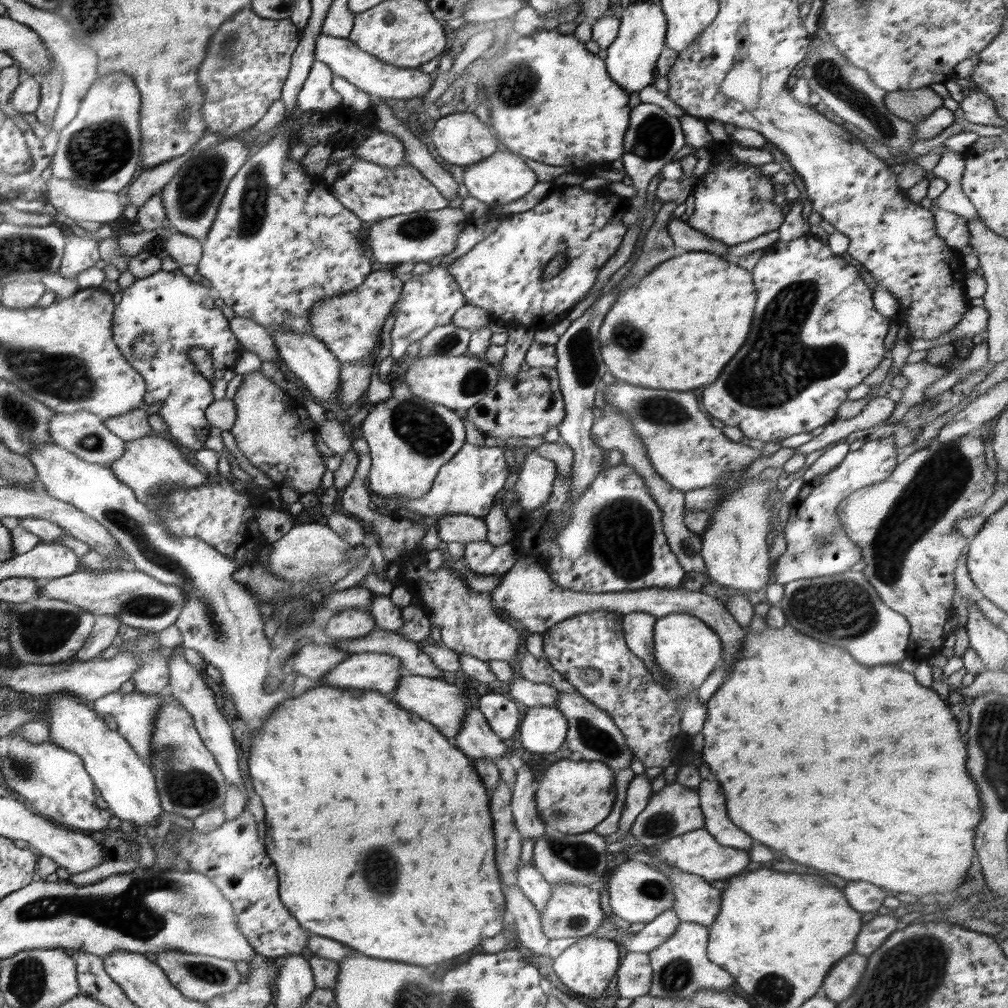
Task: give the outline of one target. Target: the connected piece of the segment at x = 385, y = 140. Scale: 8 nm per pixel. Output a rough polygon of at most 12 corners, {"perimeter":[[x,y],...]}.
{"perimeter":[[378,128],[353,149],[359,160],[407,164],[400,138]]}

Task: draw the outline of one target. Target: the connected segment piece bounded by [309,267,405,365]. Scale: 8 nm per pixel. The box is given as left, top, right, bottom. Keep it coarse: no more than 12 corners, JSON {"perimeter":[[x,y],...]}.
{"perimeter":[[388,268],[311,308],[341,365],[376,349],[404,283]]}

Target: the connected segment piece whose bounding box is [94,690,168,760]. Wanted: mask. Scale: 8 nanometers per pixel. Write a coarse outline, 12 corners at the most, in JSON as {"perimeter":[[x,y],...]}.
{"perimeter":[[118,690],[97,698],[118,732],[149,760],[163,693]]}

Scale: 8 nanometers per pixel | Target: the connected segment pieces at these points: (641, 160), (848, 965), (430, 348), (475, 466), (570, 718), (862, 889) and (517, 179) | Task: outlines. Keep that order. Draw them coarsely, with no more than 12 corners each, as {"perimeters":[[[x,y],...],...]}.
{"perimeters":[[[652,103],[629,114],[621,161],[646,188],[686,144],[679,117]],[[850,952],[830,969],[820,988],[836,1004],[854,992],[866,957]],[[451,322],[420,340],[416,358],[464,355],[471,333]],[[465,441],[430,490],[394,515],[483,518],[510,473],[503,447]],[[559,691],[570,752],[616,774],[638,769],[606,711],[578,691]],[[848,882],[844,894],[863,913],[883,911],[887,896],[868,882]],[[498,150],[469,165],[469,196],[491,207],[526,196],[537,174]]]}

